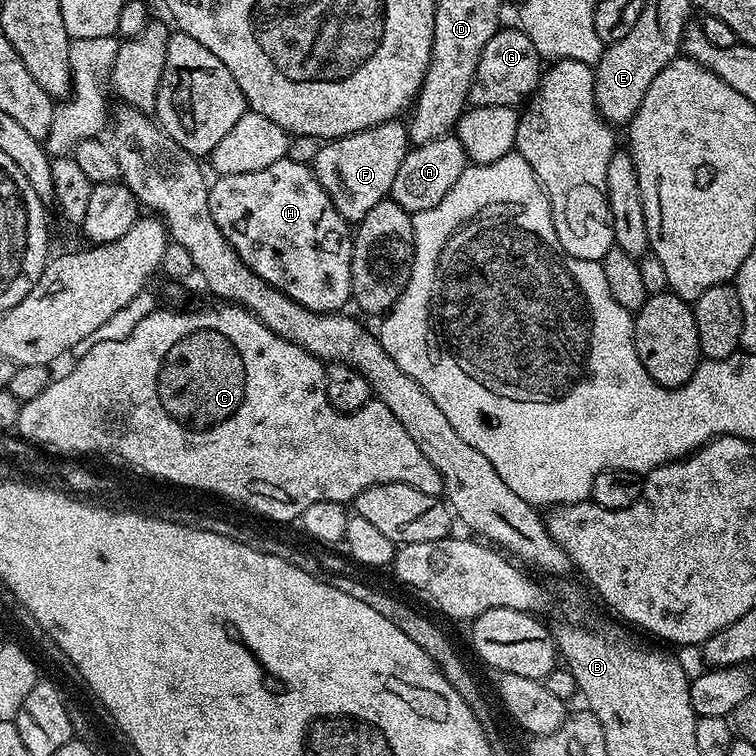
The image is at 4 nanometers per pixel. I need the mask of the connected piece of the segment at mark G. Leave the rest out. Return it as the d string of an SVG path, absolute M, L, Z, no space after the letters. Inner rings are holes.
M519 26L501 27L500 31L494 34L494 38L486 42L482 58L478 58L478 70L470 86L468 103L473 108L482 106L516 108L523 105L539 88L541 75L542 58L538 50L534 50L534 42L526 38L526 34Z

